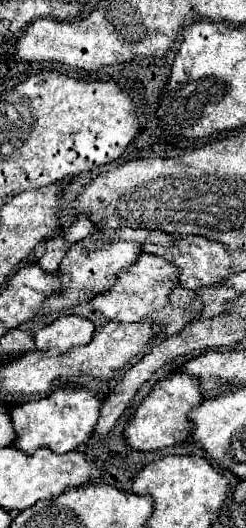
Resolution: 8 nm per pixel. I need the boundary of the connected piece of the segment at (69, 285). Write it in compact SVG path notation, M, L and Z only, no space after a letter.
M121 228L121 232L113 232L113 230L95 230L89 236L85 236L83 240L75 242L67 256L63 258L59 272L61 272L61 284L63 284L63 294L51 296L45 306L43 312L63 312L63 310L71 310L77 304L87 304L91 298L91 292L97 290L103 292L107 286L113 284L113 278L119 276L123 270L127 270L139 254L143 254L143 244L161 244L161 246L171 246L171 242L175 238L181 238L177 234L165 234L161 230L141 230L141 228Z

